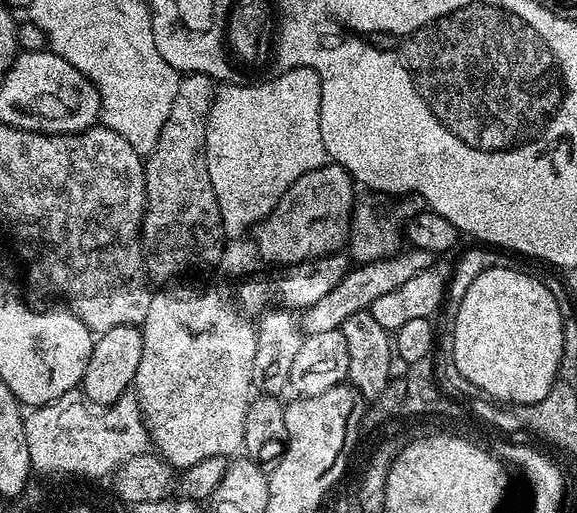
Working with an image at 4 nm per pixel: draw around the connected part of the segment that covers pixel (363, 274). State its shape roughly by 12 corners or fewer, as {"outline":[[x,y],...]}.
{"outline":[[405,249],[354,266],[300,312],[305,335],[347,317],[430,270],[434,255]]}

